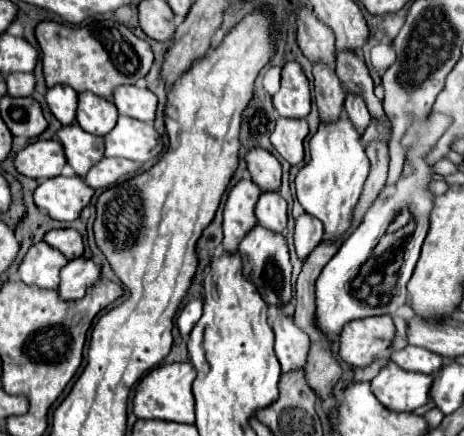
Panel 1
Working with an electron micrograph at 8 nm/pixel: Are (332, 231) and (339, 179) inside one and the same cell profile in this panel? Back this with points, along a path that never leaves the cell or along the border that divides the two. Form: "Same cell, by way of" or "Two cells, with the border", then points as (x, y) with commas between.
Same cell, by way of (334, 208), (343, 192)

